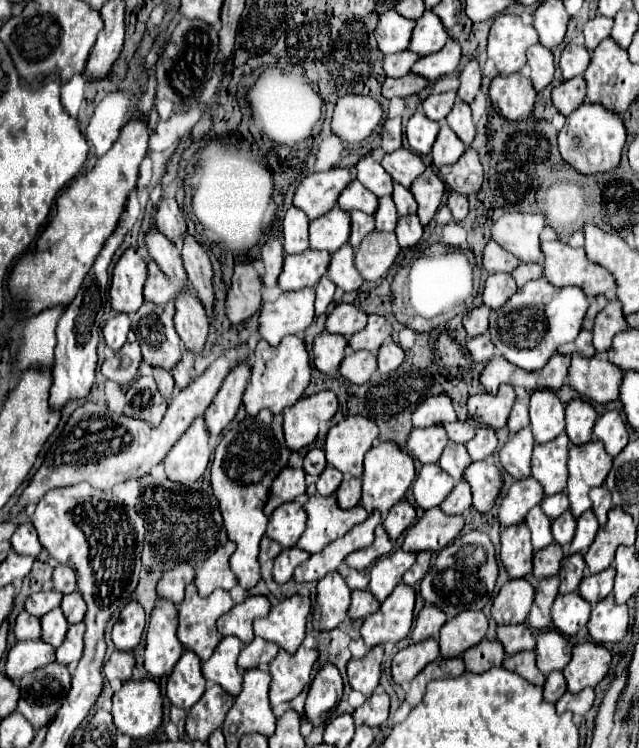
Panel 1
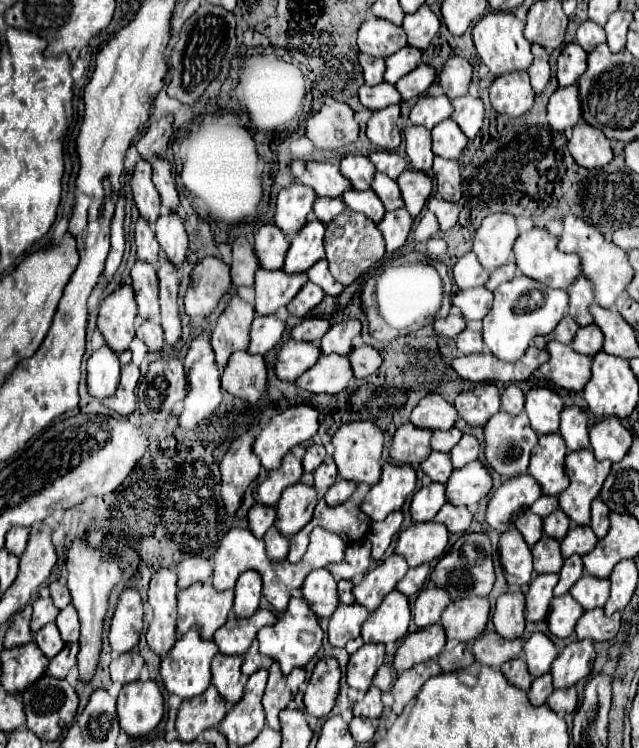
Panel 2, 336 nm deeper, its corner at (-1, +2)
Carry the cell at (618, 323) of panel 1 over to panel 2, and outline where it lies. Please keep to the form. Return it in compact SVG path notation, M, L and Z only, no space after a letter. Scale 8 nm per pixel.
M588 324L584 328L578 328L572 344L570 344L578 354L586 356L596 356L602 350L602 332L598 332L598 326Z

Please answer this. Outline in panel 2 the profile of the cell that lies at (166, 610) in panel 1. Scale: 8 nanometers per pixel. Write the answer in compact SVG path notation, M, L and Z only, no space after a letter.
M158 568L152 574L148 588L148 604L152 606L152 620L148 624L146 640L152 652L166 656L176 642L176 572Z

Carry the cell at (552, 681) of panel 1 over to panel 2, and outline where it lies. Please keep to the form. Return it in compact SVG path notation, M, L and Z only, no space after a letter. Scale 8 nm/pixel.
M544 674L540 678L536 678L528 690L528 700L530 704L534 706L542 706L546 704L550 692L554 692L554 686L552 686L552 676L550 674Z

